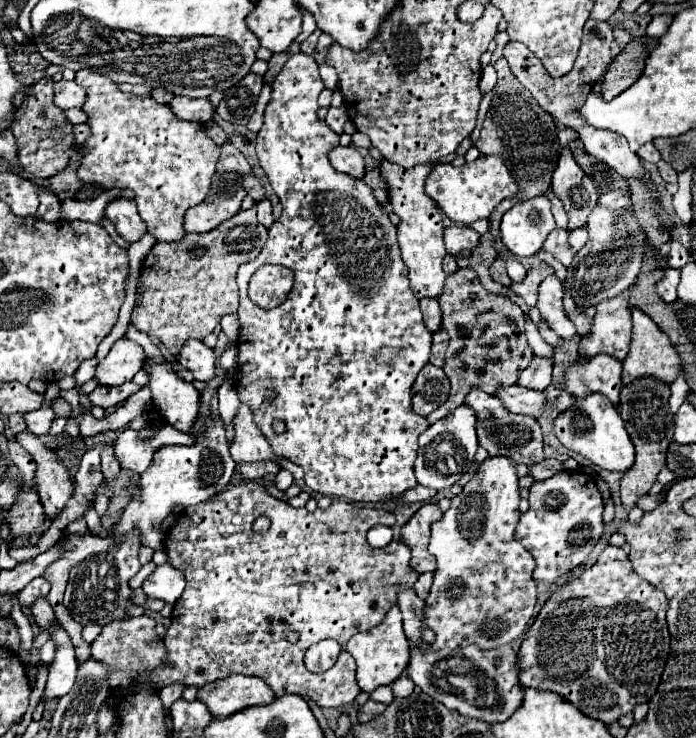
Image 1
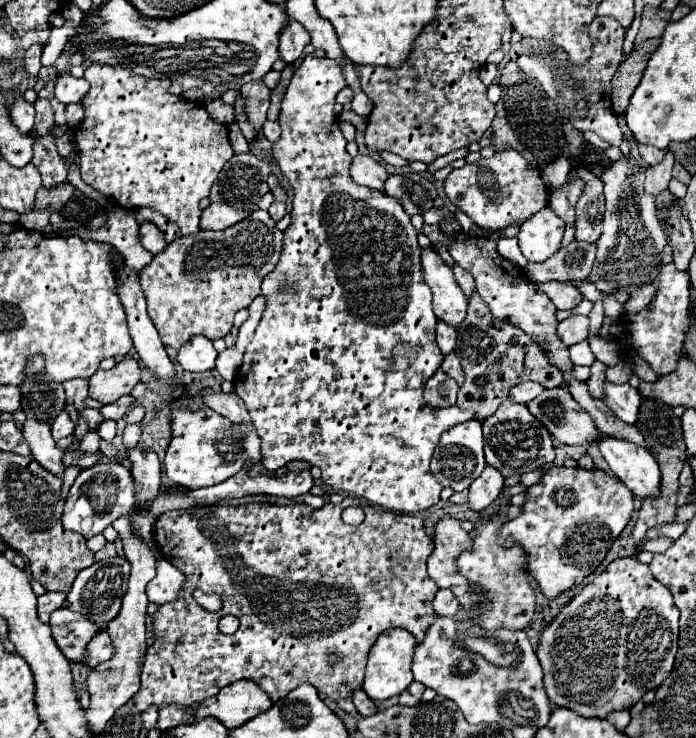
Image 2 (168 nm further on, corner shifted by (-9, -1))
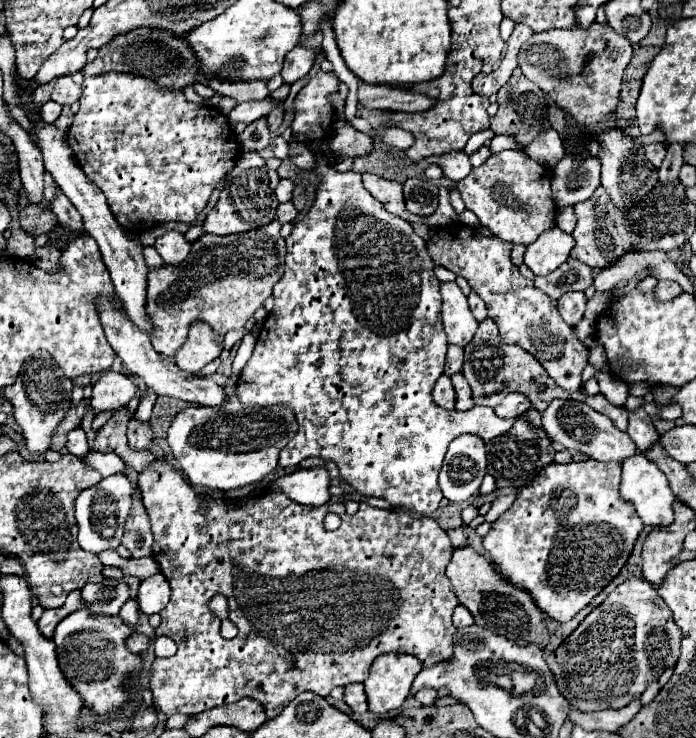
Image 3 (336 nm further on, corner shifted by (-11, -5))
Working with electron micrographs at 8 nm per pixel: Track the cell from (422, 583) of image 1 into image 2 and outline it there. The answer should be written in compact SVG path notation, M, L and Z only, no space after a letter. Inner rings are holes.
M440 588L436 592L432 604L440 616L454 616L454 612L458 612L458 608L460 608L460 602L456 600L456 596L446 588Z

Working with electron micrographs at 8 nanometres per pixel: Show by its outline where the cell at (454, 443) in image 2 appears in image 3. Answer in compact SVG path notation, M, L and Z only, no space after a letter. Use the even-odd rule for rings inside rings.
M464 434L450 442L440 470L440 488L450 502L466 502L482 484L486 474L486 450L478 436Z

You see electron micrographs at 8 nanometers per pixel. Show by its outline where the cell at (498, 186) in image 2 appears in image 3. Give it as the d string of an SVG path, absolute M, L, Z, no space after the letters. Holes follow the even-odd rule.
M502 150L492 154L482 166L472 168L472 172L458 182L458 192L468 210L472 210L480 224L488 228L496 238L512 242L512 244L532 244L542 232L556 226L556 204L550 192L550 170L536 160L532 160L524 150Z

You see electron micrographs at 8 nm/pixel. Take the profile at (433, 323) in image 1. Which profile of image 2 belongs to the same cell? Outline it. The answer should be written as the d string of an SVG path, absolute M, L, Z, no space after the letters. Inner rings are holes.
M438 320L438 324L436 324L436 340L438 340L438 346L440 346L442 354L452 352L454 346L456 346L456 328L446 324L444 320Z

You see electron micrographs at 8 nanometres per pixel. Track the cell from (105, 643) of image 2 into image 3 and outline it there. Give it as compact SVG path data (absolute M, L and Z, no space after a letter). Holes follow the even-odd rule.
M134 632L132 638L128 638L128 648L132 652L144 652L150 646L150 638L142 632Z

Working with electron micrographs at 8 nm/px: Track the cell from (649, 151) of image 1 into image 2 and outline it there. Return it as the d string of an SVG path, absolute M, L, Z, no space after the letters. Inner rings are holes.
M640 146L640 156L648 162L648 164L660 164L662 158L666 156L666 150L658 150L654 146Z

